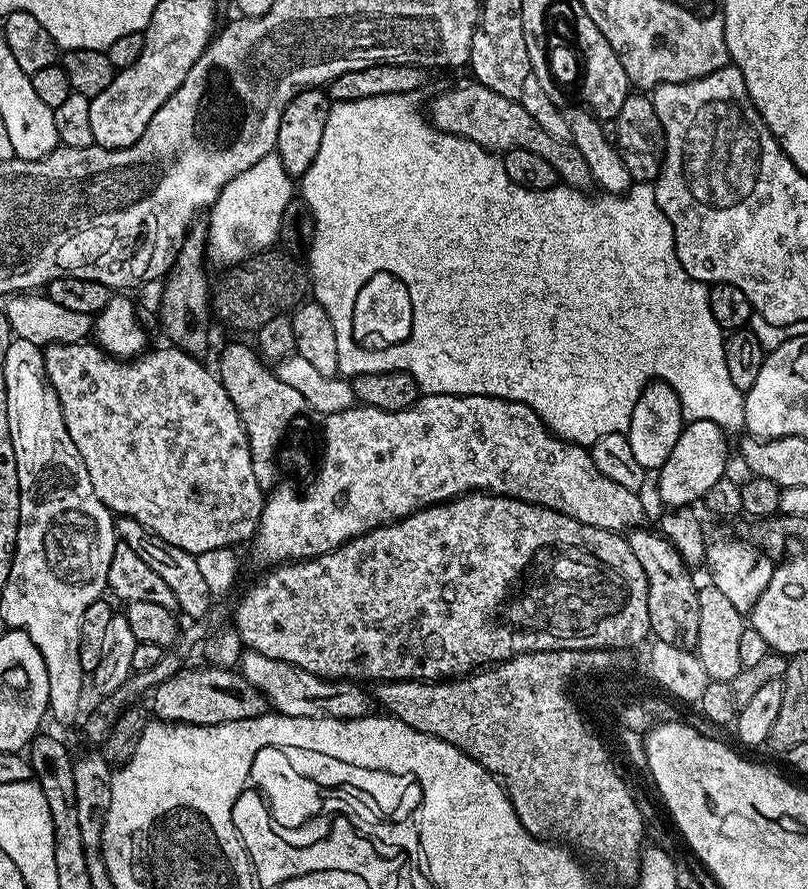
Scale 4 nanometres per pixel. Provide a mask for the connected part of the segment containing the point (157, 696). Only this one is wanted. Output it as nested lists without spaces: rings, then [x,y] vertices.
[[[185,666],[173,677],[156,686],[151,693],[151,711],[161,720],[173,724],[197,724],[214,726],[222,722],[242,722],[258,718],[269,711],[270,705],[264,693],[259,692],[243,671],[231,668],[191,668]]]

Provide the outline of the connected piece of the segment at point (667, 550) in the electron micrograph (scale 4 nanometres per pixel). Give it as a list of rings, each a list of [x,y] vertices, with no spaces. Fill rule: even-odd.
[[[641,526],[631,529],[626,536],[628,545],[634,550],[634,558],[638,558],[648,579],[650,629],[653,633],[660,632],[656,634],[666,634],[667,639],[678,647],[692,650],[698,642],[698,584],[692,581],[693,573],[671,540],[656,532],[651,532],[648,526]]]

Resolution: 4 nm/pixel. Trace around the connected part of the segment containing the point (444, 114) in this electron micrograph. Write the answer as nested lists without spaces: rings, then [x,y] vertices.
[[[469,82],[461,88],[452,88],[449,92],[434,97],[432,105],[426,108],[426,112],[430,117],[430,123],[446,134],[461,136],[470,142],[478,142],[478,146],[497,154],[506,153],[511,148],[530,150],[533,154],[546,158],[546,162],[554,166],[557,177],[567,187],[581,190],[593,187],[590,166],[586,158],[582,158],[578,146],[574,146],[571,140],[559,140],[546,134],[546,130],[542,130],[542,126],[538,126],[538,122],[534,122],[534,118],[526,114],[519,100],[502,98],[502,94],[494,94],[494,90],[486,86]]]

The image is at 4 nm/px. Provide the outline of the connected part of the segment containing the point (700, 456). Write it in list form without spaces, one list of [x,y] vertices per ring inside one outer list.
[[[705,419],[685,423],[678,443],[670,452],[670,458],[657,471],[658,494],[668,508],[689,507],[701,501],[708,489],[724,477],[726,462],[730,455],[728,436],[717,425]]]

